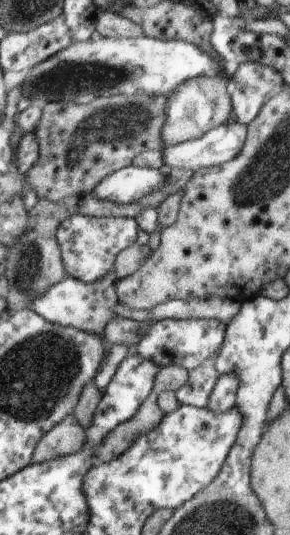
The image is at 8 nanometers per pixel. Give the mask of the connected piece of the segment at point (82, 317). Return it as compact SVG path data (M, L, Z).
M113 268L106 272L101 279L89 283L82 282L74 277L64 276L60 282L54 283L48 288L48 291L42 296L34 298L31 310L48 322L94 335L100 339L104 358L106 358L110 346L102 340L103 328L112 317L116 316L114 312L114 306L117 304L117 296L115 295L116 279Z

